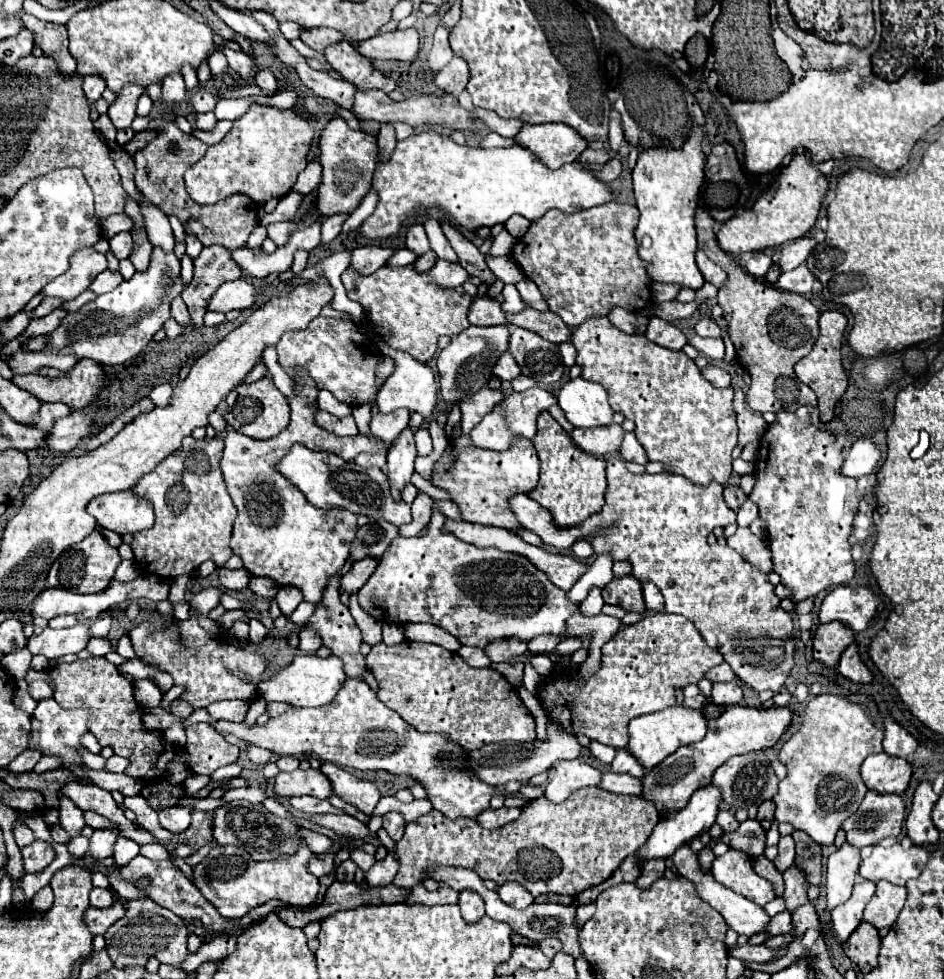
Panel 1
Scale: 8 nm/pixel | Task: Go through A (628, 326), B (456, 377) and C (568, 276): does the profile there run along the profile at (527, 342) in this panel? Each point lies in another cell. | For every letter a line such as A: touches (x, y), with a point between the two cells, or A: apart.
A: apart
B: touches (508, 338)
C: apart

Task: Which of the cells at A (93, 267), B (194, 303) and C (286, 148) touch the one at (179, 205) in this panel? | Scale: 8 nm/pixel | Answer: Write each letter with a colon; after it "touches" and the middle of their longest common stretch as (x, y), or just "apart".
A: apart
B: touches (219, 245)
C: touches (217, 200)

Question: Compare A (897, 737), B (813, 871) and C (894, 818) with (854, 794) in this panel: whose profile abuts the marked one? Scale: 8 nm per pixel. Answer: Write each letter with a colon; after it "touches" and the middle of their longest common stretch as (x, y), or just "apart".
A: touches (882, 740)
B: touches (808, 836)
C: touches (856, 809)

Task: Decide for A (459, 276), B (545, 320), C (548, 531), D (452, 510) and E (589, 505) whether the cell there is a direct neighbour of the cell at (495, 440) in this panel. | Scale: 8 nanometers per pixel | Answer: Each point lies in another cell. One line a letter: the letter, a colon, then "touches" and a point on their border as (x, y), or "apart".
A: apart
B: apart
C: apart
D: apart
E: touches (535, 423)

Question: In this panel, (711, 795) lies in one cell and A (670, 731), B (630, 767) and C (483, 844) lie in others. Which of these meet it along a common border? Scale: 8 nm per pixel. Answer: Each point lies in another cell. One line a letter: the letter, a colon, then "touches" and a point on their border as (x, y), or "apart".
A: apart
B: apart
C: touches (648, 836)

